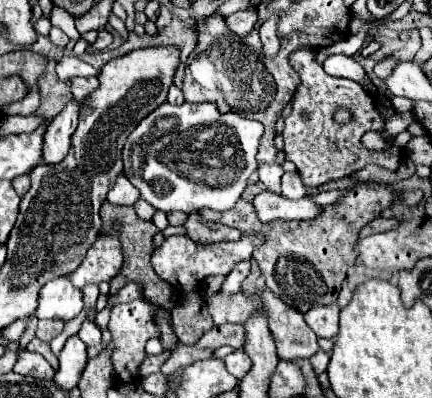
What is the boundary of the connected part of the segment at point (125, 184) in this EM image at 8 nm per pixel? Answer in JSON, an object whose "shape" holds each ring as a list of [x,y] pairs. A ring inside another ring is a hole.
{"shape":[[[121,172],[121,174],[117,176],[115,186],[109,190],[107,200],[109,200],[111,204],[119,204],[119,206],[133,206],[137,198],[139,198],[139,190],[137,190],[137,188],[125,178],[125,174]]]}

